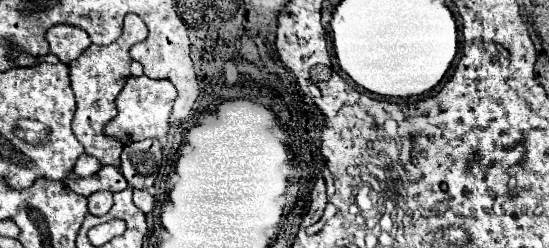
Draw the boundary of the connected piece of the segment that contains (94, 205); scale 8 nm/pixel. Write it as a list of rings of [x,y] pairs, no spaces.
[[[96,192],[88,198],[88,212],[94,216],[106,214],[112,208],[112,192]]]

